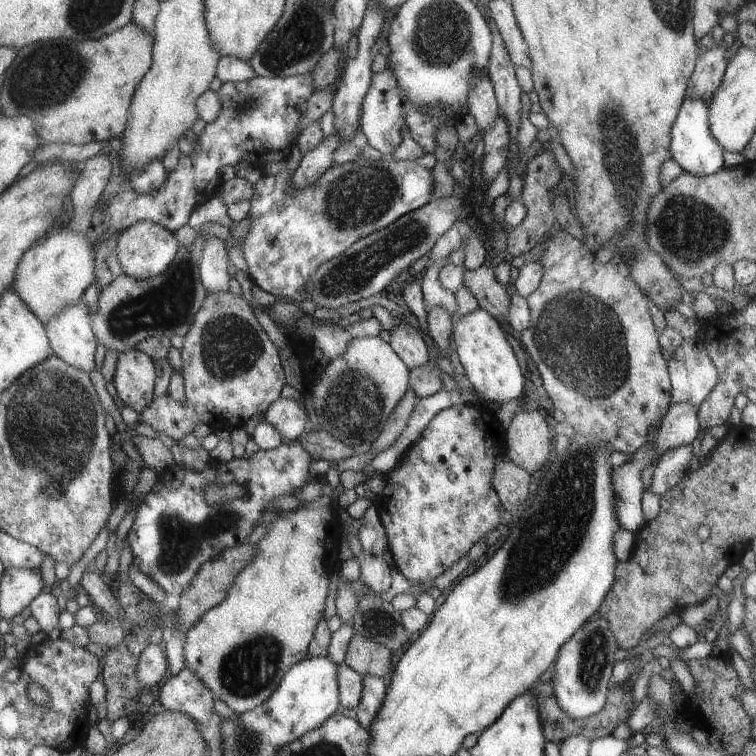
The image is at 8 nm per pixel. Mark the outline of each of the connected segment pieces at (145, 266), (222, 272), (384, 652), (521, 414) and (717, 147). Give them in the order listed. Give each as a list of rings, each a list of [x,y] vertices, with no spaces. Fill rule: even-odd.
[[[137,222],[135,226],[125,230],[117,238],[113,254],[117,256],[125,276],[137,278],[141,282],[149,282],[149,280],[161,278],[161,274],[165,274],[169,270],[169,266],[173,266],[173,262],[177,260],[181,248],[183,246],[177,240],[177,234],[173,230],[169,230],[169,228],[165,228],[157,222]]]
[[[207,238],[201,256],[201,276],[209,292],[227,292],[229,290],[229,254],[221,238]]]
[[[357,634],[353,640],[349,654],[347,654],[347,664],[355,668],[359,674],[373,676],[373,678],[385,678],[389,674],[391,666],[391,652],[389,646],[371,640],[363,634]]]
[[[521,408],[513,414],[505,430],[507,458],[535,476],[537,468],[549,458],[549,440],[551,434],[545,418]]]
[[[685,94],[685,102],[679,108],[679,116],[673,124],[673,140],[671,140],[671,152],[673,152],[673,160],[685,170],[691,172],[699,178],[715,174],[717,170],[723,168],[723,146],[717,142],[717,138],[711,132],[711,124],[709,124],[709,116],[711,116],[711,104],[713,104],[713,96],[709,98],[689,98],[689,94]]]

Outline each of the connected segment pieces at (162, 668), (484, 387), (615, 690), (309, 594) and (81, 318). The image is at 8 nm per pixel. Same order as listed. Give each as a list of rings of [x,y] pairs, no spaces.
[[[165,644],[149,646],[143,652],[141,662],[137,664],[137,674],[139,674],[143,688],[159,684],[165,678],[167,668],[169,668],[169,656],[165,652]]]
[[[477,308],[475,312],[469,312],[465,316],[459,318],[459,322],[453,326],[451,332],[453,344],[455,344],[455,352],[459,356],[459,362],[463,366],[463,372],[467,376],[467,380],[471,382],[471,390],[483,400],[483,402],[491,402],[491,404],[509,404],[515,402],[515,398],[523,396],[523,376],[521,370],[517,366],[517,360],[513,354],[513,350],[509,348],[509,344],[505,342],[497,322],[491,318],[491,314],[487,310]]]
[[[547,678],[535,682],[531,690],[537,692],[537,696],[539,696],[539,714],[541,714],[541,724],[543,724],[543,730],[545,730],[545,738],[547,738],[547,742],[555,742],[555,744],[559,744],[561,740],[565,740],[565,736],[585,736],[589,742],[595,742],[595,740],[601,740],[605,736],[611,736],[613,730],[621,722],[623,724],[629,722],[629,718],[631,718],[631,714],[633,714],[633,710],[637,706],[633,702],[633,678],[629,678],[629,680],[625,680],[625,682],[617,684],[617,686],[613,686],[609,690],[609,694],[607,694],[605,706],[597,714],[593,714],[589,718],[581,718],[581,720],[571,720],[571,716],[565,714],[565,710],[561,710],[561,704],[557,702],[553,686],[549,684]]]
[[[321,482],[321,494],[313,502],[295,512],[279,512],[277,518],[267,526],[265,536],[255,544],[257,554],[253,562],[241,572],[231,586],[225,602],[209,610],[201,622],[187,634],[187,662],[189,668],[199,672],[199,676],[209,684],[217,694],[217,700],[223,700],[239,716],[247,714],[273,698],[281,682],[285,682],[289,670],[299,662],[311,656],[311,642],[317,634],[317,628],[325,616],[329,578],[337,574],[341,564],[341,546],[343,546],[343,524],[341,508],[337,506],[335,488]]]
[[[83,300],[57,314],[47,324],[47,330],[55,348],[55,356],[87,372],[95,368],[95,352],[101,338],[97,336],[95,314],[83,304]]]

